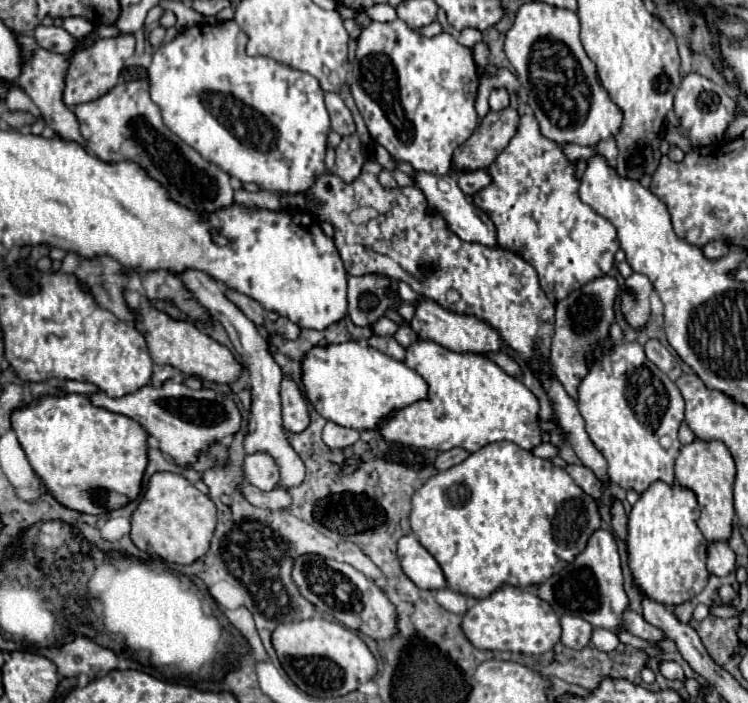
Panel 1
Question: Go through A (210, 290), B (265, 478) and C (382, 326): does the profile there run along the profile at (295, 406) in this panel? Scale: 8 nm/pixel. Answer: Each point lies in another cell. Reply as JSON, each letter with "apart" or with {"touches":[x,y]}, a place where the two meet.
{"A":{"touches":[281,407]},"B":"apart","C":"apart"}

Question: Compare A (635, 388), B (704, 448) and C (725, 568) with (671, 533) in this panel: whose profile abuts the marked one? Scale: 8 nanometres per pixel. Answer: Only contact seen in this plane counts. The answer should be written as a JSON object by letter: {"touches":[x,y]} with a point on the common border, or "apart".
{"A":{"touches":[657,480]},"B":{"touches":[699,508]},"C":{"touches":[706,559]}}

